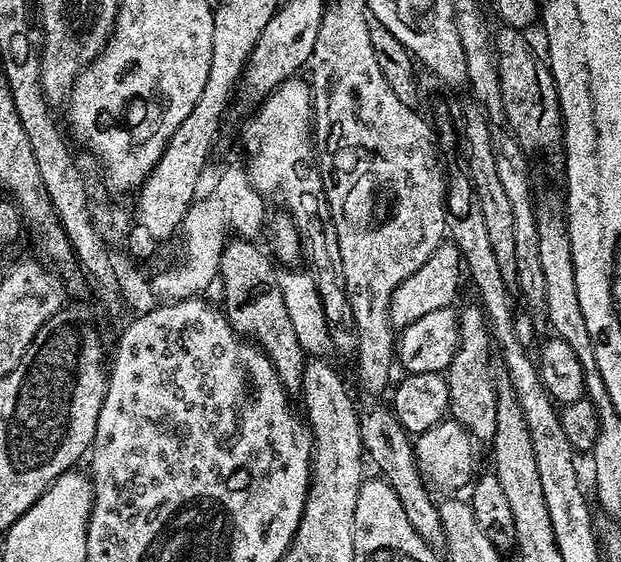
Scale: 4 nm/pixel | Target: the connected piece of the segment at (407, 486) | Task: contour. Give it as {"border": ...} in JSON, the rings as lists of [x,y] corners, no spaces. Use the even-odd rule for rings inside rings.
{"border":[[[373,402],[369,409],[360,413],[361,418],[361,446],[362,449],[373,459],[373,464],[378,468],[380,475],[395,490],[395,498],[407,510],[407,522],[415,526],[415,530],[424,540],[434,546],[445,543],[445,530],[441,525],[438,501],[433,500],[434,493],[426,484],[417,465],[417,450],[414,437],[397,421],[397,415],[392,407],[385,408],[381,402]],[[433,495],[433,496],[432,496]]]}

